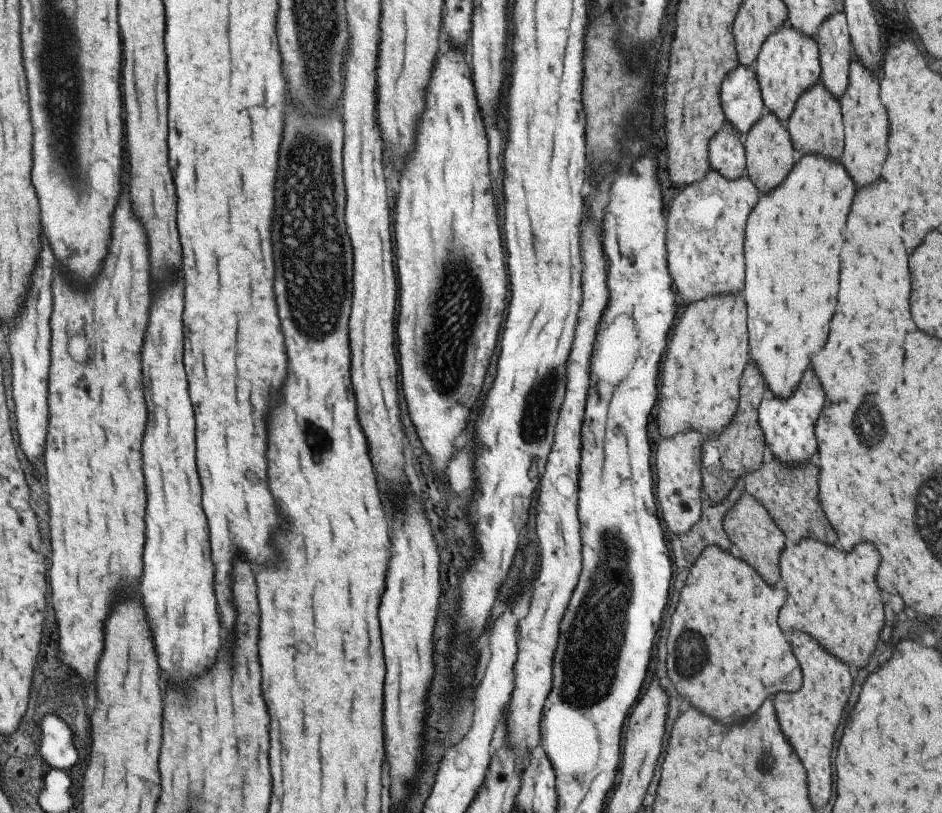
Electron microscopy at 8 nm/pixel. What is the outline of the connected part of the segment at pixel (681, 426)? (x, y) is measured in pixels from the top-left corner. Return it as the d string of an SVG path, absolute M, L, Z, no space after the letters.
M715 296L715 298L706 298L697 302L697 304L689 304L685 306L685 312L679 316L679 322L675 324L673 332L671 332L671 338L669 338L669 344L667 344L667 350L665 350L665 358L663 358L663 364L661 364L661 374L659 374L659 398L657 398L657 428L659 428L659 436L661 439L668 439L679 432L685 432L685 430L697 430L702 436L718 435L723 429L729 426L733 415L735 414L735 408L738 403L738 384L740 383L741 372L743 372L743 366L747 364L747 330L745 330L745 304L741 302L739 296Z

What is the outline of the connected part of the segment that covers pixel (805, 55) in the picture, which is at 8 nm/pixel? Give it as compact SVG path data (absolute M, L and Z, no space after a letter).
M784 24L764 40L754 60L753 71L765 111L785 125L799 95L819 82L820 62L816 42Z

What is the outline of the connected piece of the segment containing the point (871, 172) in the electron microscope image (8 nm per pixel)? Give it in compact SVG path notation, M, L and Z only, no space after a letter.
M855 57L850 61L848 85L840 100L844 143L838 162L853 180L855 188L873 184L879 180L881 164L887 156L887 117L886 110L879 102L878 76L862 67Z

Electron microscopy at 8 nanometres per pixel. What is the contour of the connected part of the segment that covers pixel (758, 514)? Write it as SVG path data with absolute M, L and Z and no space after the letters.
M743 494L738 502L726 513L723 519L723 528L727 538L733 546L737 546L740 559L751 566L769 586L775 586L779 580L779 561L781 551L785 549L788 540L784 534L773 524L769 512L757 500Z

